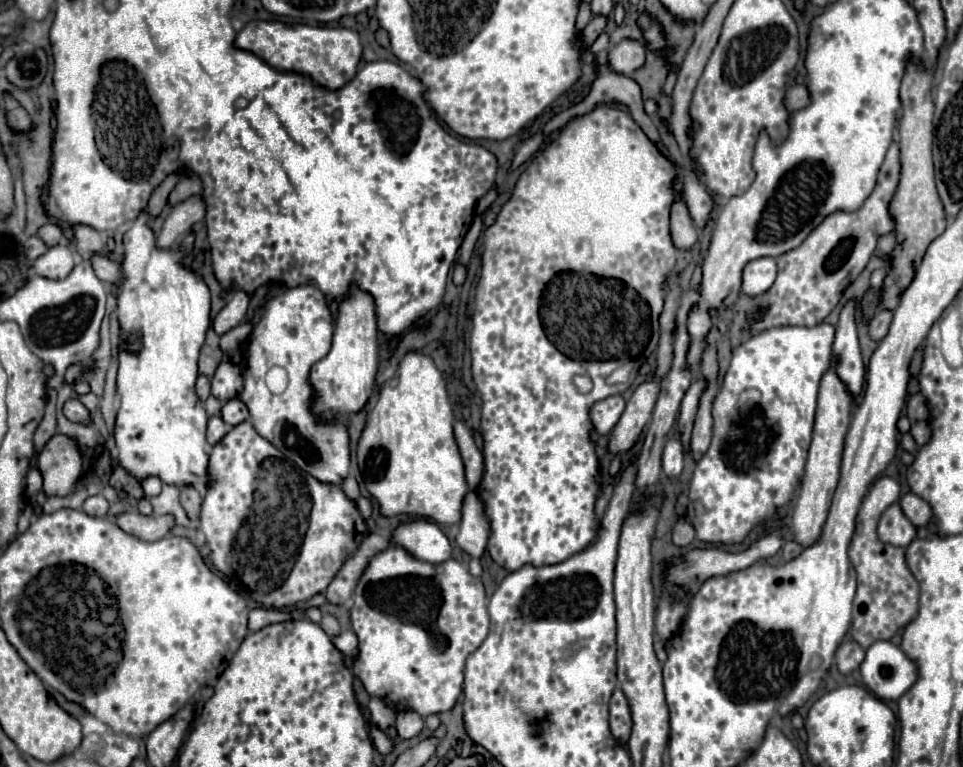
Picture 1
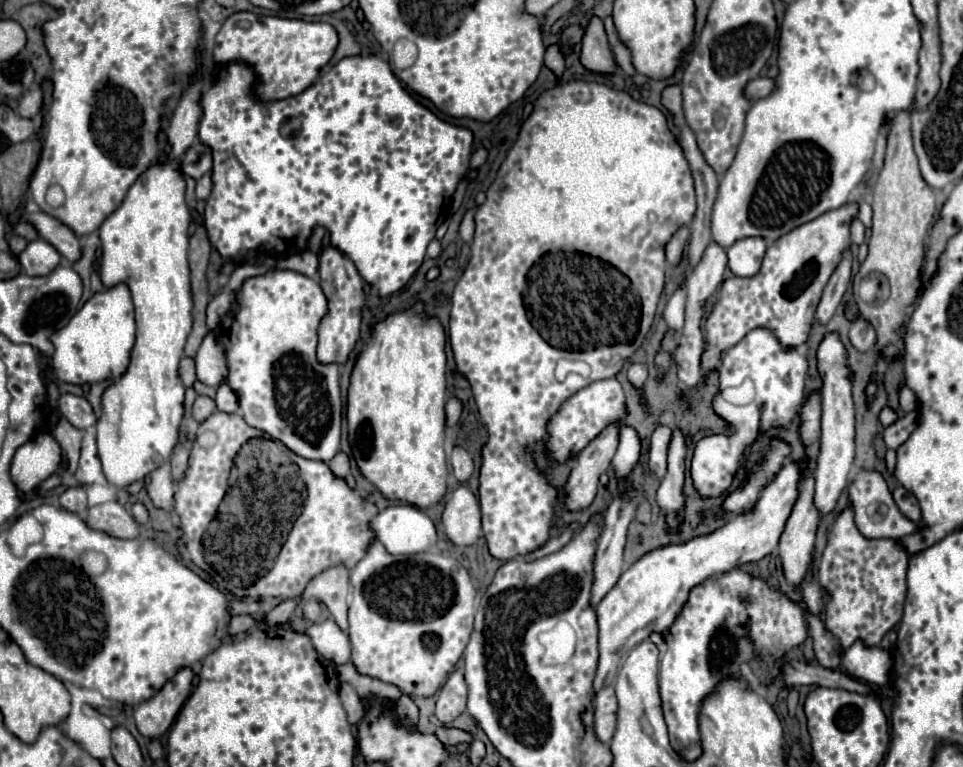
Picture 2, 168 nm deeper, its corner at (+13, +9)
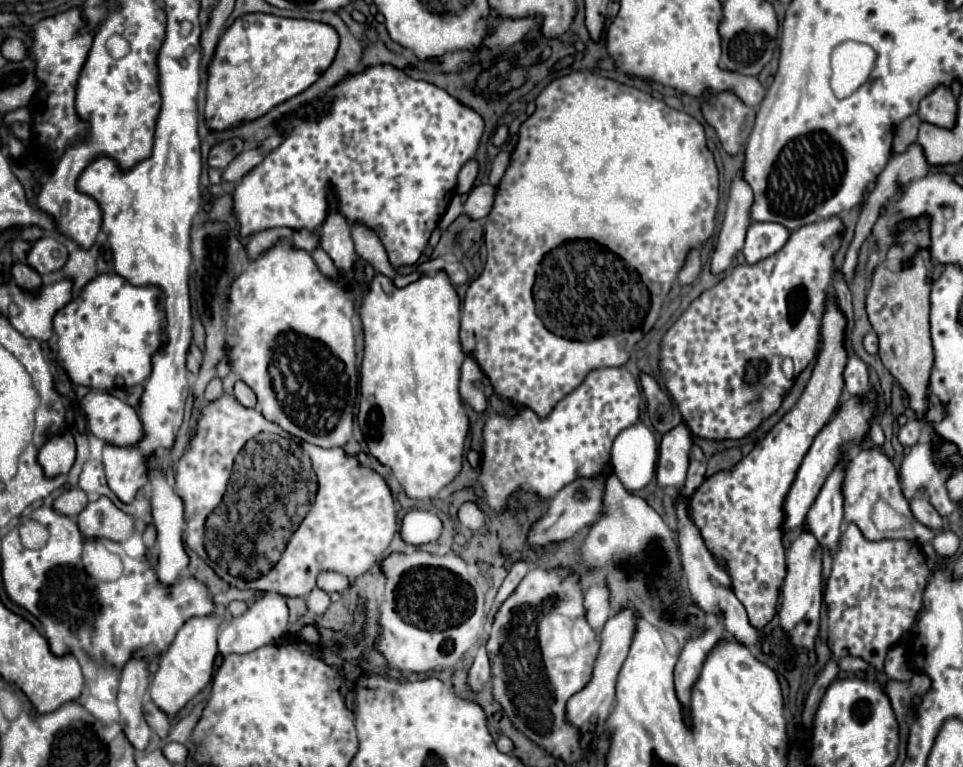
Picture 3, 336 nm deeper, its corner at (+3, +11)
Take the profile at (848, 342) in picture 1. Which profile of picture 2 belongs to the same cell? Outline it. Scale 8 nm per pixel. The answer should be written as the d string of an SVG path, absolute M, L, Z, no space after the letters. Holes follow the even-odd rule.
M826 333L818 347L818 371L822 375L824 387L822 387L822 435L814 469L814 505L820 515L828 515L834 511L840 493L848 485L848 475L854 461L854 421L856 421L846 351L836 333Z

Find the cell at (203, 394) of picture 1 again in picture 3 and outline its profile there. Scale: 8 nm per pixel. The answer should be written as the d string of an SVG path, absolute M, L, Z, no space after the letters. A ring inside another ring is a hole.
M190 345L190 351L188 351L188 371L196 375L200 371L200 365L202 365L202 351L196 345Z

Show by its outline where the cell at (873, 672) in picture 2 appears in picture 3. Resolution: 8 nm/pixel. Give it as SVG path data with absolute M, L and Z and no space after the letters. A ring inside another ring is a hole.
M842 657L840 661L838 661L838 665L840 665L840 669L844 669L844 671L868 671L870 669L870 665L864 661L864 659L860 659L860 657Z

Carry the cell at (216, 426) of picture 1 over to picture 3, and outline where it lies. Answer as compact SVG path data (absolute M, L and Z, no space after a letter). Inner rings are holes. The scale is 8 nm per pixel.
M216 377L216 379L212 379L212 381L208 383L208 387L206 387L206 391L204 391L204 401L206 401L206 403L212 403L212 401L220 399L222 395L224 395L224 391L222 391L222 381Z

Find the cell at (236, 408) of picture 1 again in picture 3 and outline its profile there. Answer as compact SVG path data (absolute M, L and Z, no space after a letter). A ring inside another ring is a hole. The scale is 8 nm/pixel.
M236 381L234 385L234 397L238 399L240 405L244 407L256 407L256 395L250 391L250 387L246 387L246 383Z

